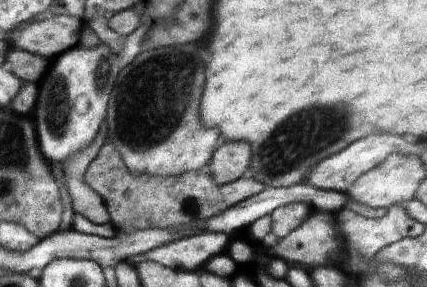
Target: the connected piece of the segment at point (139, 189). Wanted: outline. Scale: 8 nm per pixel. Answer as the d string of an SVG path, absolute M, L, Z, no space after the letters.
M108 137L106 145L99 151L98 157L88 166L85 175L85 183L100 195L110 215L110 222L117 232L129 232L142 228L162 228L171 230L176 226L188 226L191 230L202 228L205 223L214 218L216 214L222 214L224 210L238 205L253 195L260 194L266 189L265 184L254 178L238 178L233 182L217 184L205 168L180 174L177 176L153 176L150 174L135 174L124 163L123 156L116 149L115 144Z

